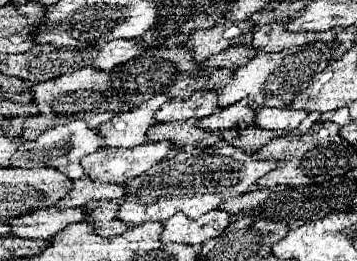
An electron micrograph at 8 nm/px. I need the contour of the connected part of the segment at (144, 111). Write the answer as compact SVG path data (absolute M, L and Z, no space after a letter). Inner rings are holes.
M159 93L142 103L138 109L120 113L110 121L98 125L96 133L100 133L104 139L104 147L132 149L134 145L146 143L146 131L156 123L155 112L168 100L167 95Z

